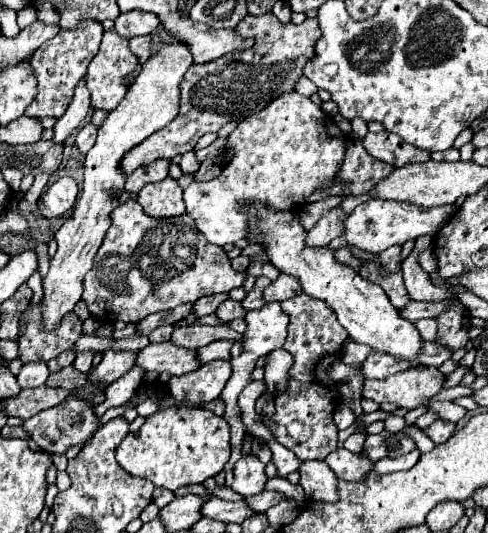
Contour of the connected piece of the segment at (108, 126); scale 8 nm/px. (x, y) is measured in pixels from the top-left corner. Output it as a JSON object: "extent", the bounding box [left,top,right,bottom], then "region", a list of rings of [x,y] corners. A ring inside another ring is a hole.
{"extent":[43,42,193,328],"region":[[[173,42],[163,46],[153,54],[141,68],[135,82],[129,86],[125,98],[115,112],[109,112],[107,120],[99,128],[95,146],[85,156],[85,182],[83,194],[77,200],[73,214],[65,218],[63,226],[57,230],[55,240],[59,244],[57,254],[51,258],[49,274],[43,280],[43,320],[45,328],[55,328],[63,314],[71,312],[81,300],[83,276],[91,270],[93,258],[103,244],[105,232],[111,226],[111,210],[119,206],[119,194],[125,192],[125,172],[121,168],[121,158],[149,138],[153,132],[165,128],[179,114],[179,84],[183,74],[193,66],[191,48],[185,42]]]}

